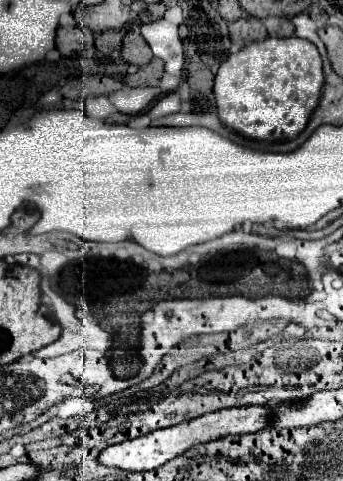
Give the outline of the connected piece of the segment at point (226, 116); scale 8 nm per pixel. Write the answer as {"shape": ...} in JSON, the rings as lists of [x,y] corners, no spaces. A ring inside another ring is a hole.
{"shape":[[[267,37],[263,41],[247,43],[241,51],[229,55],[217,75],[215,75],[215,103],[219,111],[219,119],[225,127],[243,135],[245,139],[275,143],[279,139],[289,141],[295,139],[307,125],[309,115],[317,107],[319,95],[323,87],[323,71],[321,71],[321,55],[313,43],[301,37]]]}

